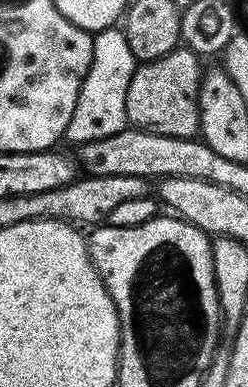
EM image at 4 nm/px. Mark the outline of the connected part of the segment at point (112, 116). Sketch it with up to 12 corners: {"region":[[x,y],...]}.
{"region":[[123,29],[93,35],[67,141],[127,127],[137,65]]}

